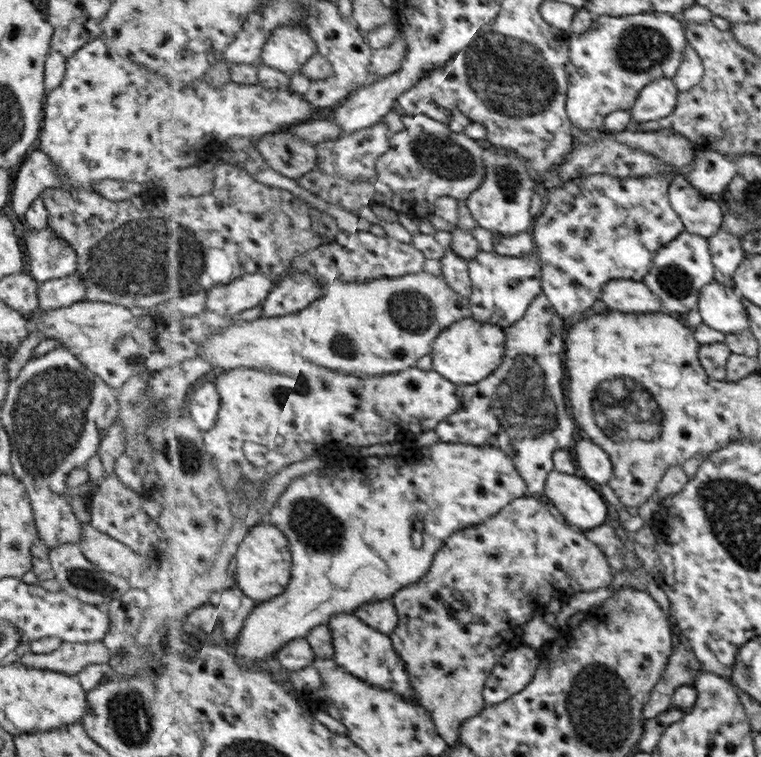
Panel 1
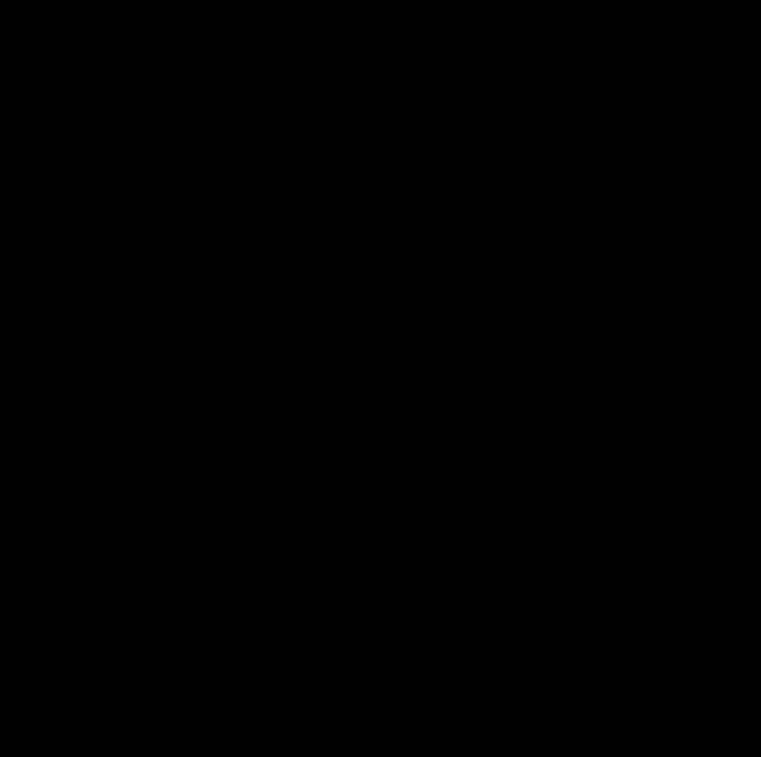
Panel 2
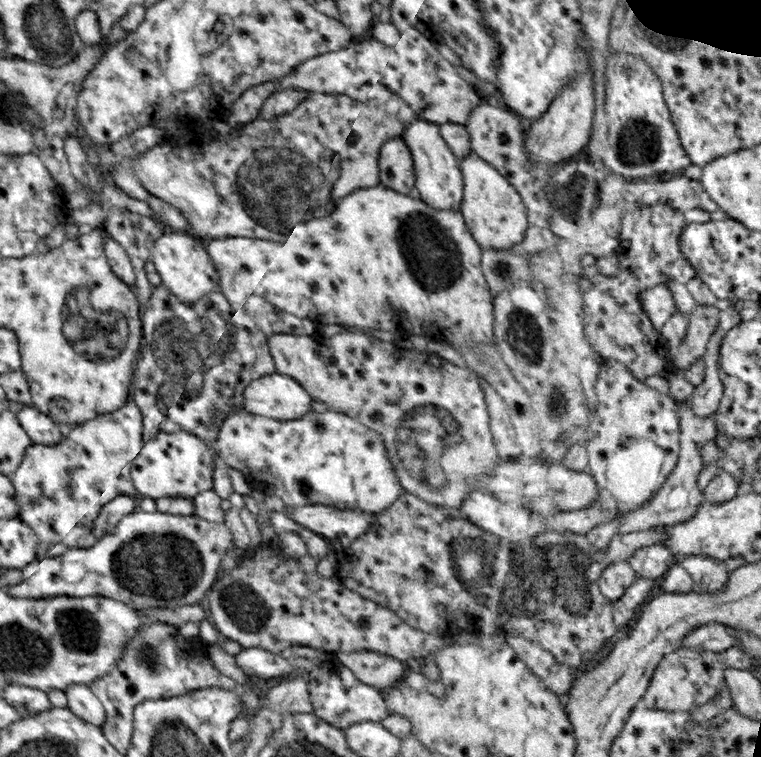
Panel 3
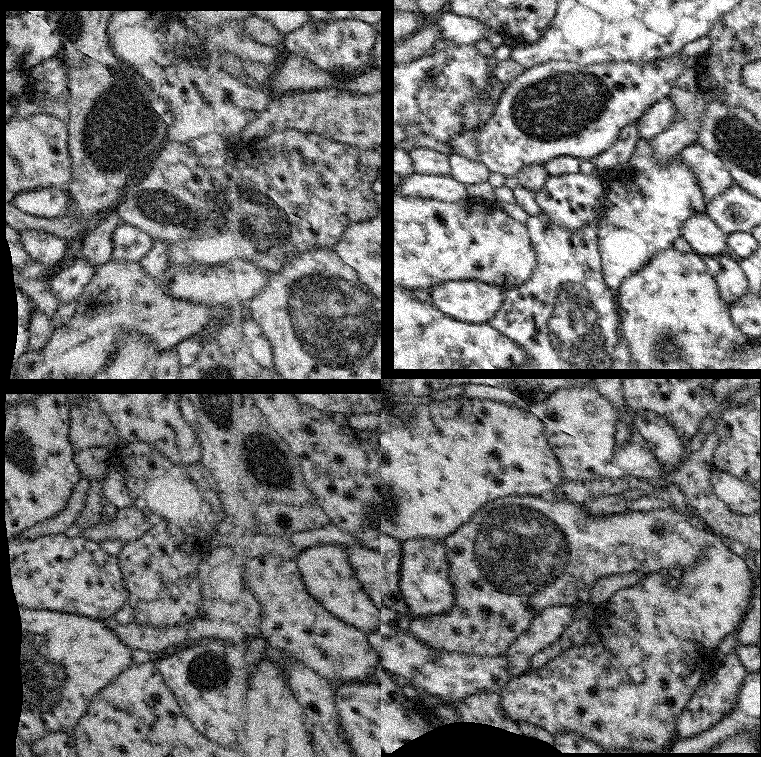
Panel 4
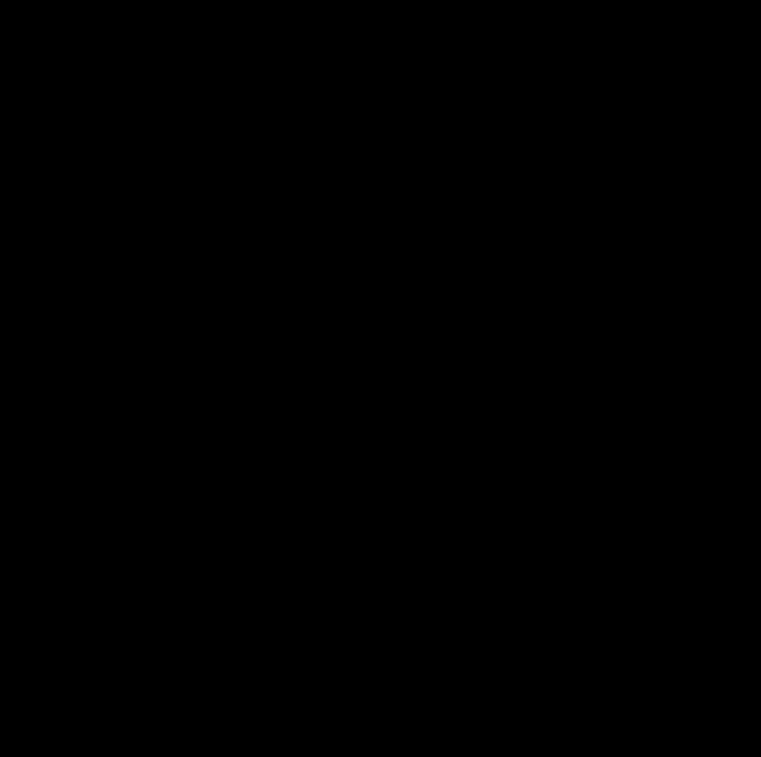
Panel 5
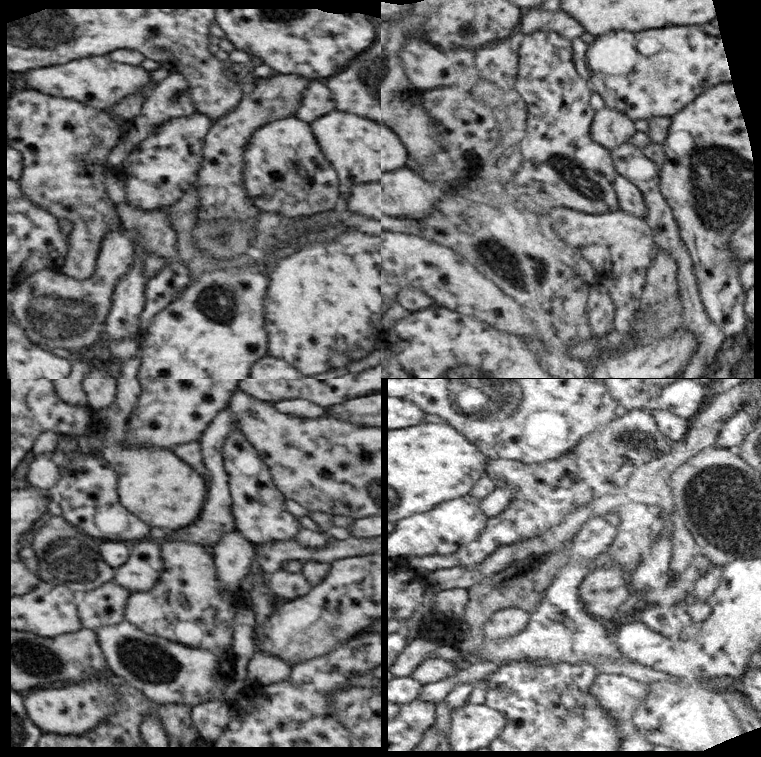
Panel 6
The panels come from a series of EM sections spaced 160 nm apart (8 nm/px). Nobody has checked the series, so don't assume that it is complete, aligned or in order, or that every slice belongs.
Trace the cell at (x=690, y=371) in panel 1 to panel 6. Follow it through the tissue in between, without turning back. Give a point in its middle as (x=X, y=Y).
(x=151, y=484)

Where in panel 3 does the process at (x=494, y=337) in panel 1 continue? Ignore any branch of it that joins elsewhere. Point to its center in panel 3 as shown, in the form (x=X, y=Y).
(x=277, y=395)

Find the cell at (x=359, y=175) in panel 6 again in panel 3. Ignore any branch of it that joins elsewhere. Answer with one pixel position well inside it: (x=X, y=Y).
(x=491, y=210)

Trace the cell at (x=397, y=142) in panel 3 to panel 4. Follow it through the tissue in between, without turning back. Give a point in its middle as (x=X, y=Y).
(x=420, y=557)

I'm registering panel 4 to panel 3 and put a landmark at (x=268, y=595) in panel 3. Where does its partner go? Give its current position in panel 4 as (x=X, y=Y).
(x=444, y=106)

